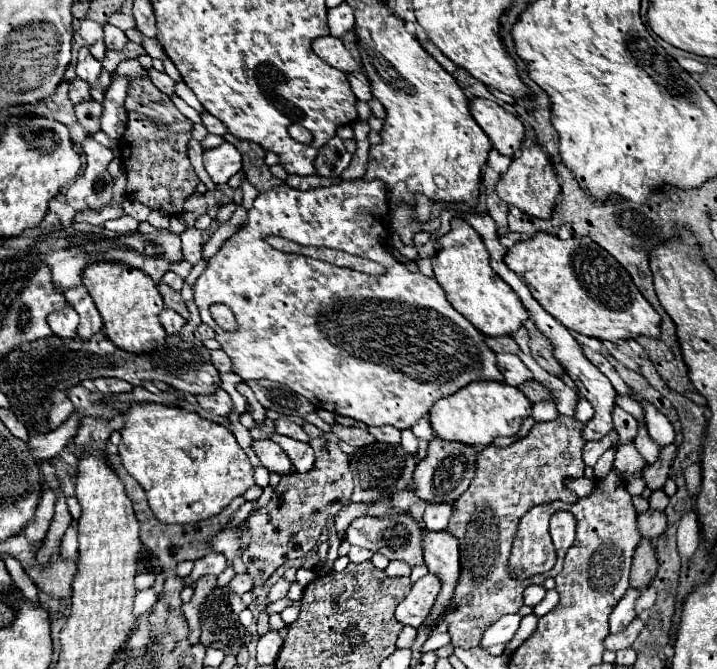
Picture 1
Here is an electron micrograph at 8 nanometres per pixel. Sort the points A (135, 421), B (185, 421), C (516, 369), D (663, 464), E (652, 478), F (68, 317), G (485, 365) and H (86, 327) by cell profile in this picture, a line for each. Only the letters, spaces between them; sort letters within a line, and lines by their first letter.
A B
C
D E
F
G
H

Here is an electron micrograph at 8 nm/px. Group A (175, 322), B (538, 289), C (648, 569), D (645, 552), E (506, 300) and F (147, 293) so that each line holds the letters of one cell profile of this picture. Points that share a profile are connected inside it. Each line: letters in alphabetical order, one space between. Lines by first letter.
A
B
C D
E
F

